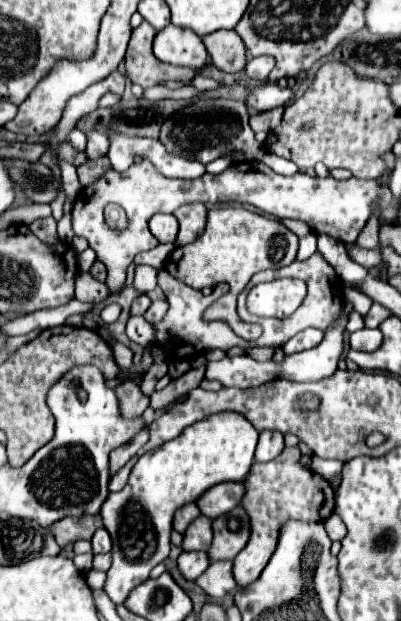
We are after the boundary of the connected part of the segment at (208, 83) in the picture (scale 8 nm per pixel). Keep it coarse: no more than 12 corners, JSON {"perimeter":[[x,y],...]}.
{"perimeter":[[195,76],[187,86],[199,90],[219,88],[221,82]]}

